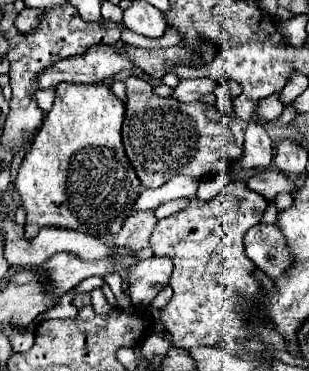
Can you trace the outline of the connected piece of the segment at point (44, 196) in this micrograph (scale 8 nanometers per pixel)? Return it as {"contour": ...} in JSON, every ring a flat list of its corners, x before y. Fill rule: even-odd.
{"contour":[[62,82,56,86,56,100,52,110,46,114,42,128,38,130,32,148,28,150,18,178,16,188,22,198,22,206,26,208,26,240,32,240,40,228,68,228,86,232,96,238,104,238,106,234,120,232,126,216,134,210,136,198,146,190,142,188,120,138,120,128,124,120,124,104,112,94,112,90,98,84,70,84]]}

